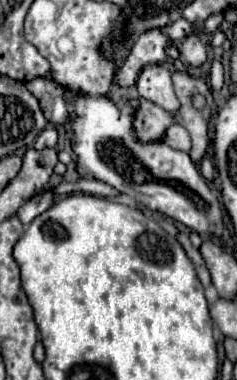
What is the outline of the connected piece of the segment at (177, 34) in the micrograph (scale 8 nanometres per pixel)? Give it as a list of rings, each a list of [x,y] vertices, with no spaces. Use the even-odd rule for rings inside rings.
[[[179,18],[175,23],[160,28],[160,30],[170,36],[172,39],[179,40],[185,38],[187,34],[193,32],[197,28],[202,28],[203,22],[189,23],[183,18]]]

